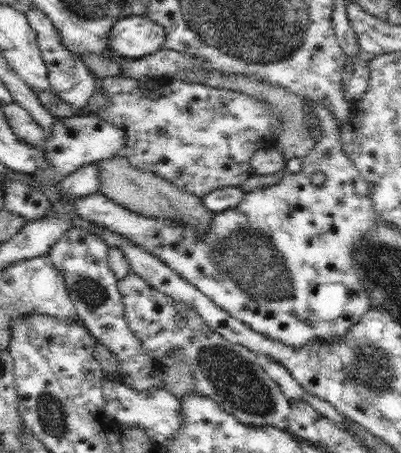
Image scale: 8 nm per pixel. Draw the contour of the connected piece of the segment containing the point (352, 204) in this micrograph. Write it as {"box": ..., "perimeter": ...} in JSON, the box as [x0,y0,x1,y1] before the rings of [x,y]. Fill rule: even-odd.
{"box":[72,102,383,349],"perimeter":[[[308,102],[307,104],[313,106],[315,115],[317,116],[317,119],[319,119],[319,130],[321,131],[322,138],[313,146],[309,155],[302,158],[302,170],[299,173],[292,173],[286,170],[286,175],[280,182],[277,182],[277,185],[247,192],[236,208],[225,209],[225,211],[214,213],[213,217],[211,217],[211,225],[209,225],[209,229],[207,229],[205,233],[197,233],[196,229],[188,227],[188,225],[183,225],[181,221],[155,219],[154,217],[145,217],[144,215],[129,211],[126,207],[115,203],[103,193],[75,198],[72,203],[73,211],[77,216],[83,218],[83,220],[93,222],[97,226],[119,233],[121,236],[130,239],[132,243],[151,252],[153,256],[161,258],[167,266],[175,270],[181,278],[193,284],[201,293],[205,294],[213,301],[213,303],[217,304],[217,306],[221,306],[221,308],[226,312],[229,312],[231,316],[240,319],[251,329],[270,337],[270,339],[282,341],[282,343],[289,347],[299,349],[299,347],[303,347],[303,345],[309,345],[311,341],[323,339],[331,341],[333,337],[334,339],[343,337],[349,329],[352,329],[353,325],[360,321],[371,307],[370,292],[362,285],[361,279],[357,277],[357,273],[355,273],[355,269],[353,269],[353,255],[355,251],[353,243],[357,243],[359,239],[365,237],[365,234],[373,227],[373,225],[381,224],[383,222],[381,219],[378,219],[378,213],[373,207],[373,200],[371,199],[365,178],[357,171],[357,168],[353,165],[353,162],[349,157],[343,153],[342,140],[339,137],[339,121],[337,121],[337,118],[332,115],[332,112],[327,107],[316,102]],[[317,171],[325,173],[326,178],[321,186],[313,185],[313,183],[311,183],[311,175]]]}

